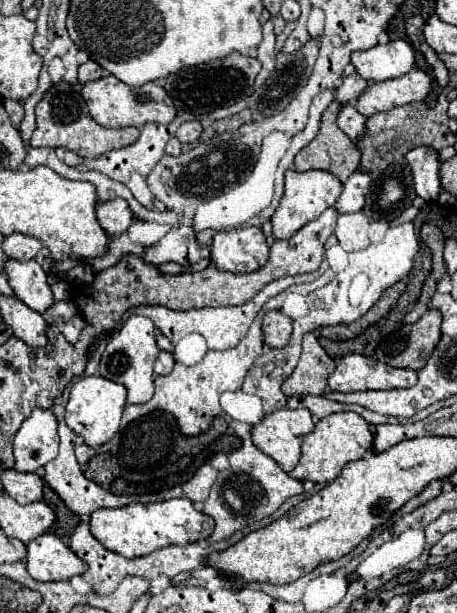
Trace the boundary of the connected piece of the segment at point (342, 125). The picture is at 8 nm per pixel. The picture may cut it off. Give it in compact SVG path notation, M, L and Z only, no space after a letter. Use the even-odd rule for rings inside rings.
M344 104L344 106L340 108L338 120L336 120L338 128L340 128L346 136L350 136L352 140L360 138L362 128L364 128L364 122L366 122L366 118L364 118L354 106L350 106L350 104Z

